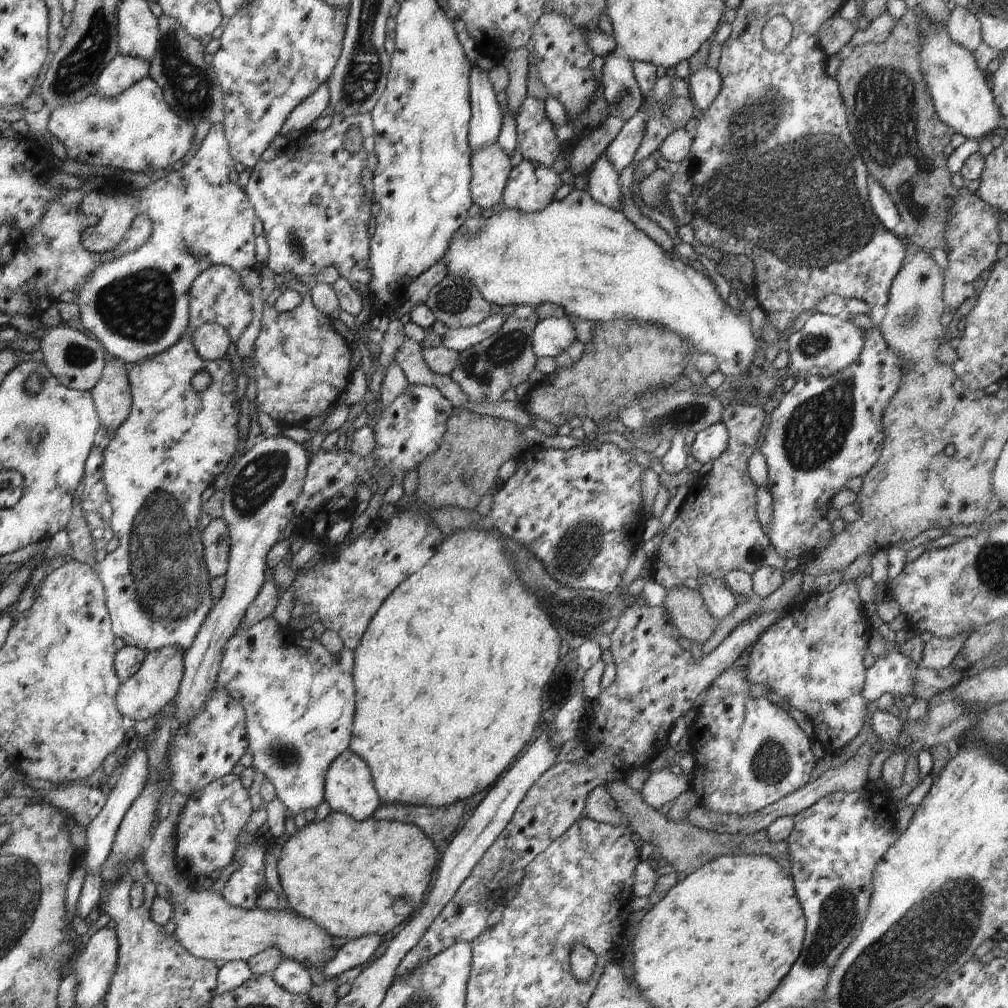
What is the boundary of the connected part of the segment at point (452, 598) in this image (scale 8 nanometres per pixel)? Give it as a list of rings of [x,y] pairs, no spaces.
[[[468,527],[450,536],[445,537],[442,543],[437,548],[437,551],[433,554],[432,560],[428,560],[428,564],[420,570],[420,572],[414,572],[414,574],[408,575],[406,580],[403,580],[393,591],[386,600],[380,605],[378,612],[372,617],[371,623],[368,624],[366,632],[362,635],[360,639],[360,644],[353,651],[354,653],[354,668],[353,668],[353,679],[355,684],[355,715],[353,718],[352,725],[352,736],[351,743],[349,746],[350,750],[353,750],[360,758],[364,759],[364,762],[370,767],[371,775],[373,776],[373,783],[375,784],[377,793],[381,798],[381,802],[384,803],[404,803],[409,805],[424,805],[431,807],[447,807],[455,802],[462,801],[464,798],[470,798],[474,796],[476,792],[482,792],[494,786],[495,782],[500,778],[500,776],[512,766],[512,764],[518,758],[518,754],[522,752],[524,746],[532,740],[534,736],[534,731],[540,731],[538,724],[539,718],[543,709],[541,694],[546,684],[546,681],[552,676],[556,665],[558,664],[560,658],[560,650],[564,645],[561,642],[560,635],[558,634],[557,628],[552,626],[550,618],[544,614],[544,610],[536,604],[536,596],[530,596],[530,592],[526,590],[526,587],[521,581],[520,575],[516,572],[513,567],[511,560],[508,558],[508,554],[505,552],[505,542],[498,536],[500,532],[496,529],[491,529],[488,531],[487,527],[479,529],[478,527]]]

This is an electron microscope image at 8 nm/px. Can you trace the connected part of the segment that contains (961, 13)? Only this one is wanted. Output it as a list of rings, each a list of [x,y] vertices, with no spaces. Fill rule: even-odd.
[[[951,4],[946,27],[952,42],[971,53],[983,43],[980,21],[960,5]]]

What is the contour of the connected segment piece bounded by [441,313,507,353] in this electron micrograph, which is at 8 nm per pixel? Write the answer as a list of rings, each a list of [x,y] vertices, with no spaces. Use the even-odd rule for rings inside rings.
[[[501,313],[491,314],[480,324],[468,328],[448,329],[442,336],[441,345],[451,351],[464,352],[467,348],[491,337],[502,326],[507,319]]]

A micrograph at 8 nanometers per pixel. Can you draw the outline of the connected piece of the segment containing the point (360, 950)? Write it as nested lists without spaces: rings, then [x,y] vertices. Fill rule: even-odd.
[[[379,934],[350,939],[334,952],[333,959],[323,969],[318,969],[318,972],[327,978],[335,978],[346,970],[362,966],[372,958],[372,954],[383,941],[384,936]]]

